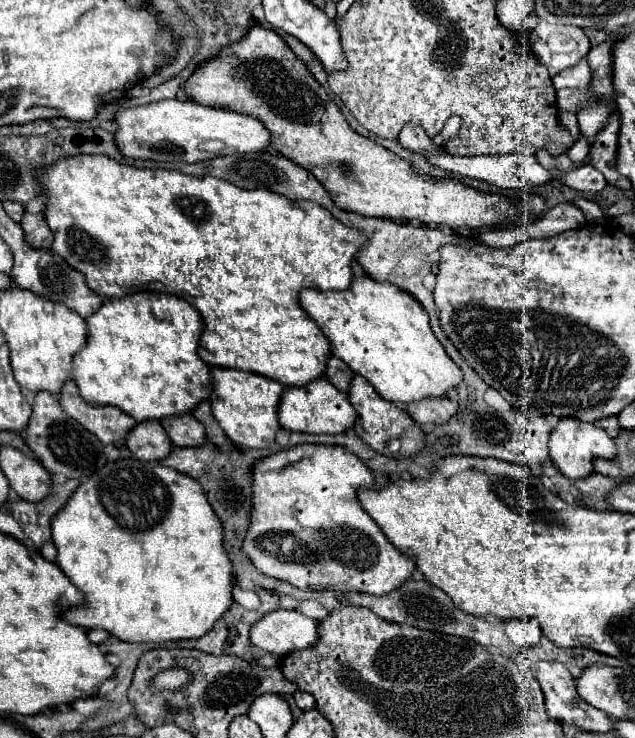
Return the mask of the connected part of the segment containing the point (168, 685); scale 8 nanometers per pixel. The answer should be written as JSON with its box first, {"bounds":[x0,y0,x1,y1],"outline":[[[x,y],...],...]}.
{"bounds":[152,669,190,691],"outline":[[[168,669],[164,673],[158,673],[156,679],[152,681],[152,691],[164,691],[164,689],[180,689],[182,685],[186,685],[190,681],[188,671],[184,669]]]}

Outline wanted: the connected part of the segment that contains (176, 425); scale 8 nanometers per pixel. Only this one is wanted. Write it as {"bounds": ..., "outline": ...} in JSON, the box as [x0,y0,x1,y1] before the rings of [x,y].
{"bounds":[160,415,206,447],"outline":[[[176,415],[160,421],[176,447],[196,447],[206,443],[204,425],[194,415]]]}

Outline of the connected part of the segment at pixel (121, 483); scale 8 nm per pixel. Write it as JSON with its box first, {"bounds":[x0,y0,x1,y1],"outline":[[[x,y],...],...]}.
{"bounds":[52,457,236,643],"outline":[[[132,457],[108,463],[74,491],[66,507],[52,521],[58,565],[86,595],[84,607],[66,611],[64,619],[84,629],[106,629],[128,643],[200,639],[234,603],[232,589],[236,581],[232,561],[224,551],[222,529],[224,525],[214,515],[196,479],[160,463],[146,463]]]}

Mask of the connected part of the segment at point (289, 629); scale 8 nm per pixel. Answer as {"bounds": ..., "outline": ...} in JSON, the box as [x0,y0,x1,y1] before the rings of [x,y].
{"bounds":[252,611,318,657],"outline":[[[272,611],[252,625],[252,643],[280,657],[308,649],[318,639],[318,621],[300,611]]]}

